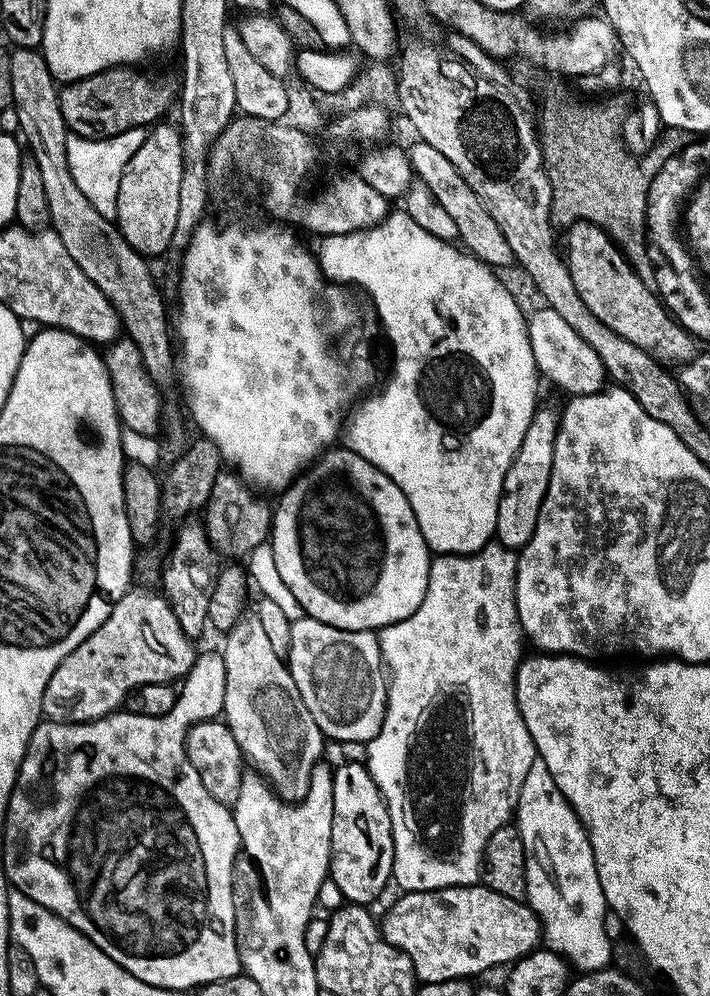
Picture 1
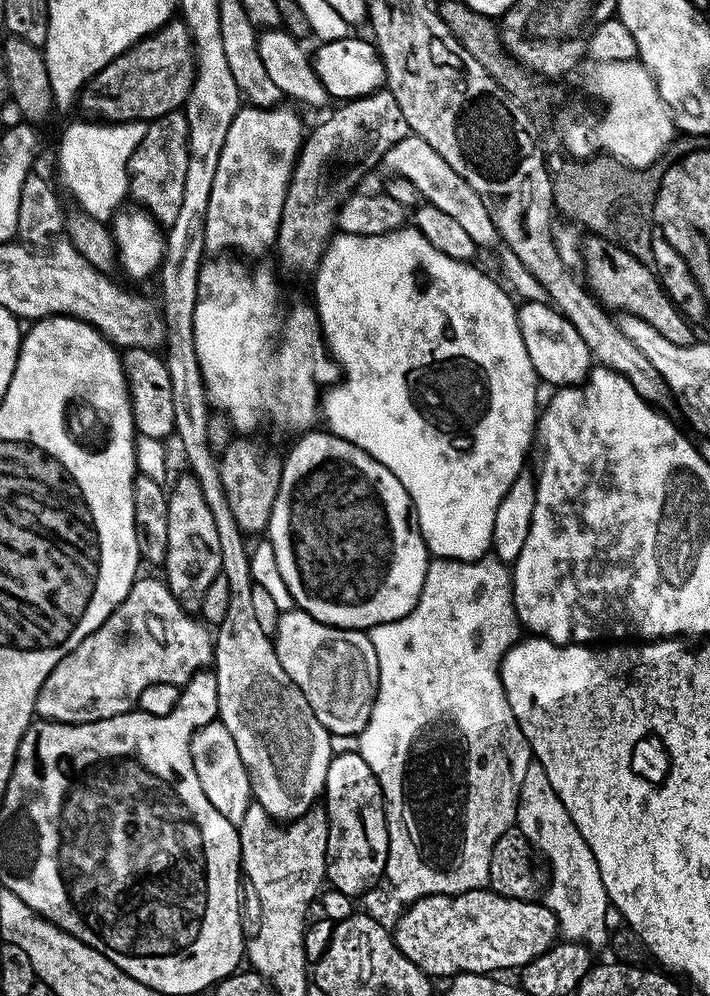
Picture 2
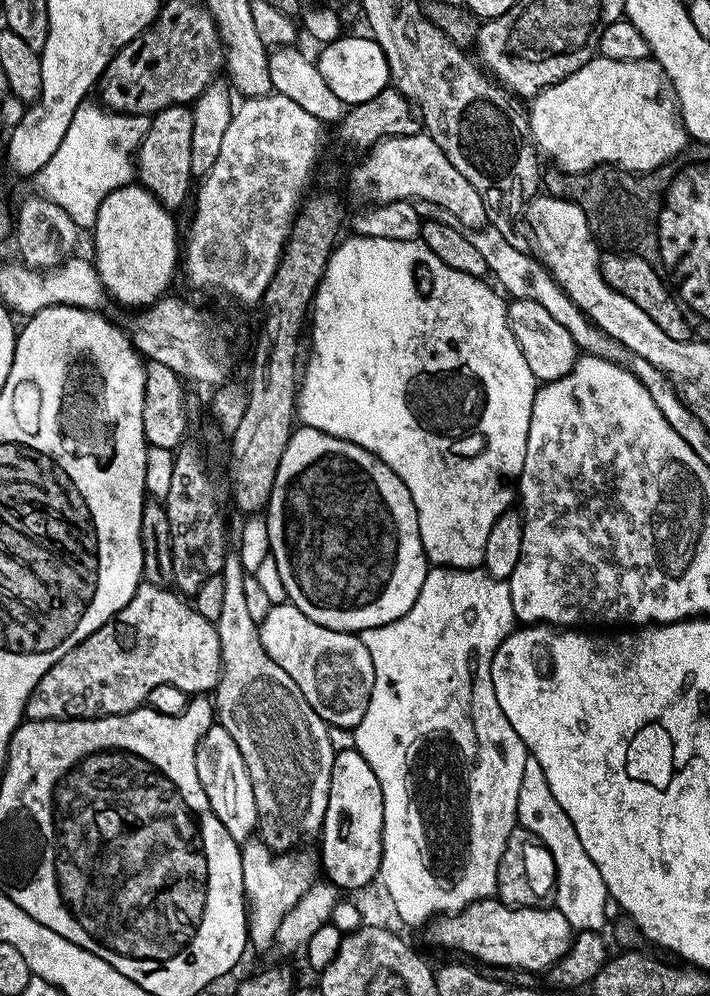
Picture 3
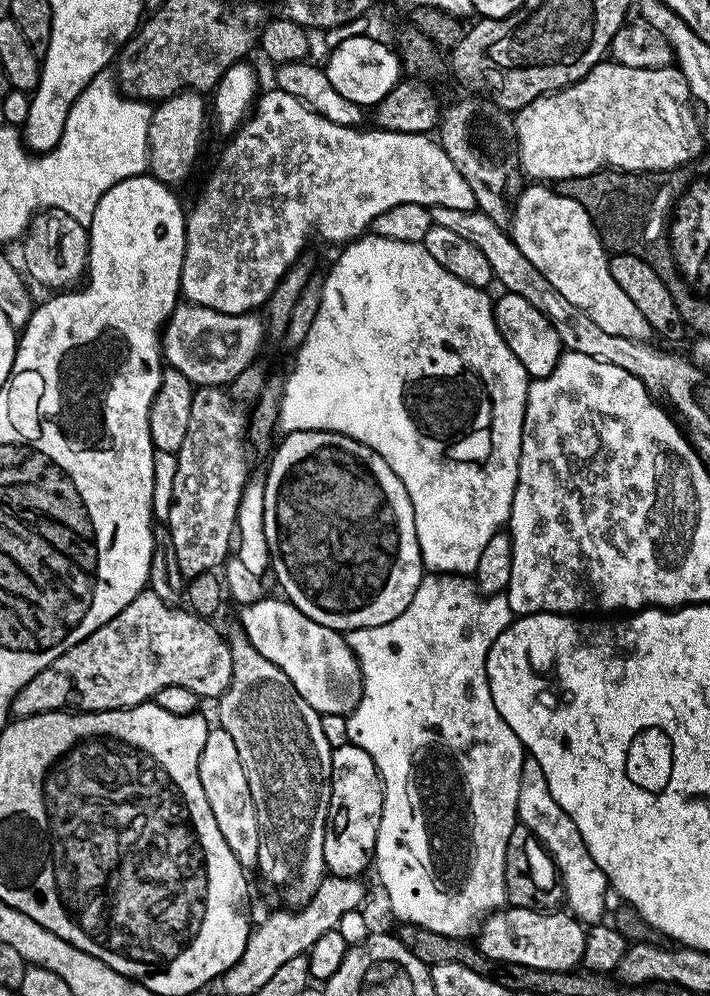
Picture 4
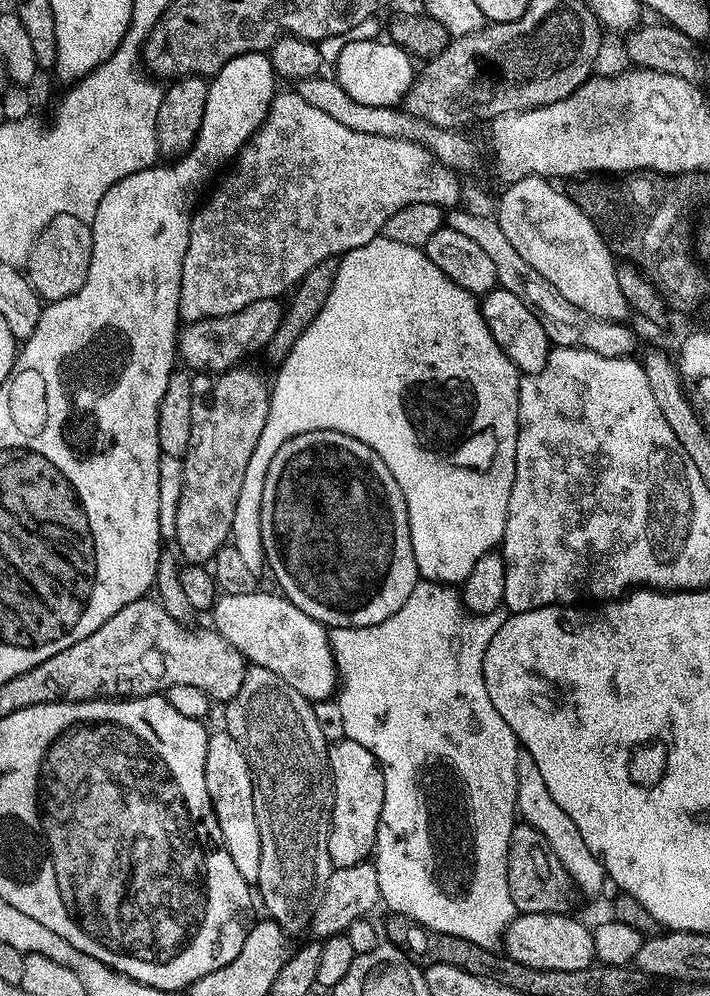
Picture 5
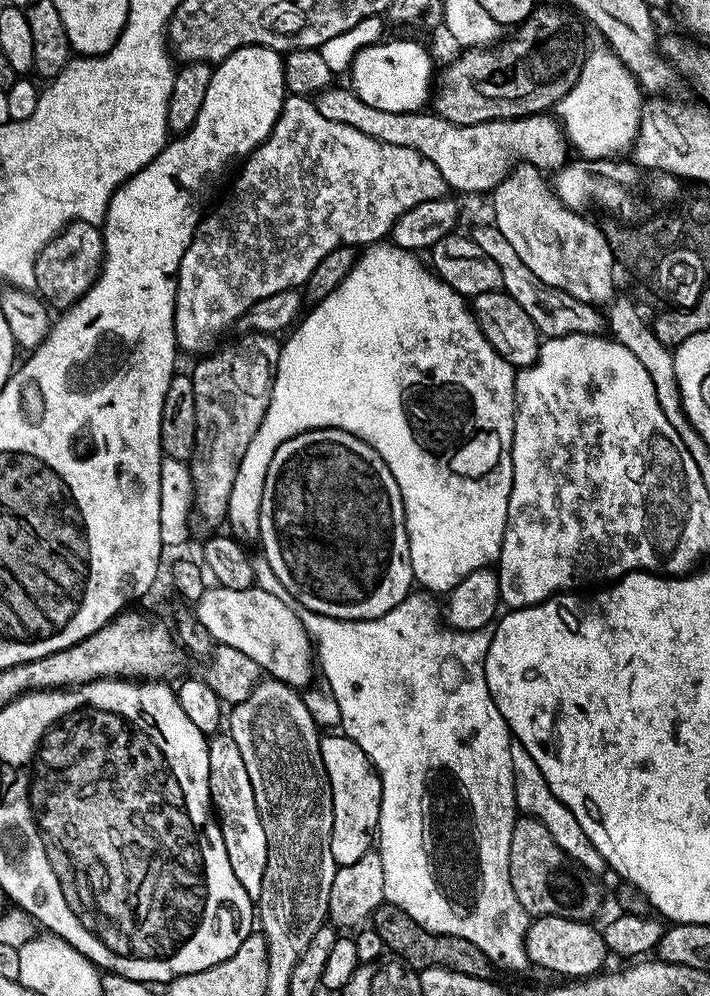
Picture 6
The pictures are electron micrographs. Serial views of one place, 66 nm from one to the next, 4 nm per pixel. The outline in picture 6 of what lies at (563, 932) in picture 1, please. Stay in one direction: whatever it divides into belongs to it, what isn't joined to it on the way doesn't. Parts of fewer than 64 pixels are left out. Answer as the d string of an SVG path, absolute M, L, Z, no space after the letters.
M515 742L510 746L510 758L514 766L514 794L517 809L523 815L532 816L538 822L542 822L542 826L546 826L546 830L550 830L554 842L558 842L558 846L565 852L569 860L586 869L587 872L603 873L606 865L602 854L598 854L598 850L594 850L594 842L590 842L590 838L586 838L582 826L578 826L578 818L574 818L574 814L570 814L568 807L550 790L542 770L538 770L538 762L534 762L534 758L530 758L526 749Z

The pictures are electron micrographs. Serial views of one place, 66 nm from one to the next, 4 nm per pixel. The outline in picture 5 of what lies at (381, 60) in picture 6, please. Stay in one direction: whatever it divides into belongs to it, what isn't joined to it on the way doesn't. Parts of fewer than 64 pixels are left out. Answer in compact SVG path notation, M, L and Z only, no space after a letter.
M383 39L353 40L336 59L334 79L354 98L354 102L362 102L366 106L386 106L391 108L399 105L408 95L408 87L414 79L412 72L413 57L397 44L385 42Z

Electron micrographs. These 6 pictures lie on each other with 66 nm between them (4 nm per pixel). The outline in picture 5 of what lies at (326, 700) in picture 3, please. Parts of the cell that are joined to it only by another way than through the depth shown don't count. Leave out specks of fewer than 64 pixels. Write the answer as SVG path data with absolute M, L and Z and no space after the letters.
M257 590L250 594L221 595L210 612L210 617L216 623L213 624L215 631L226 638L226 642L230 642L237 652L241 652L245 661L274 670L278 678L290 682L290 686L294 686L294 690L298 690L298 694L302 694L308 701L324 700L338 688L336 660L328 641L329 629L310 618L310 614L298 610L298 606L284 599L283 595L272 592Z

